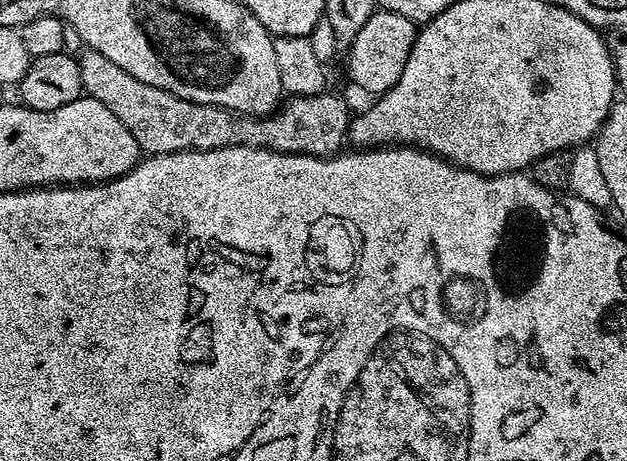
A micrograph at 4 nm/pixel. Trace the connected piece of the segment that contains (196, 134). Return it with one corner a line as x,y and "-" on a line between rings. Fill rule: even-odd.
86,50
85,56
80,56
81,76
83,77
83,92
88,98
103,101
123,125
135,137
142,152
146,156
170,155
180,151
210,151
224,147
266,147
268,151
282,151
292,155
315,155
318,157
332,157
346,146
351,122
351,110
337,95
326,93
323,95
299,95
290,98
284,104
282,113
274,113
268,117
257,118
254,115
241,115
227,108
219,108
211,104
197,104
195,101
184,100
165,89
155,88
153,85
144,84
138,78
121,69
102,53
-
305,119
317,119
317,127

